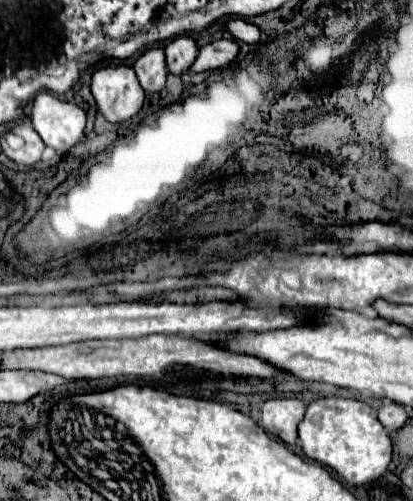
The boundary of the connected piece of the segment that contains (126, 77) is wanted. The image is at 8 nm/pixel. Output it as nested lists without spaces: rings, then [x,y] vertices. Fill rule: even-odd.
[[[101,65],[91,73],[91,93],[97,109],[111,123],[131,119],[145,99],[133,67],[127,65]]]

